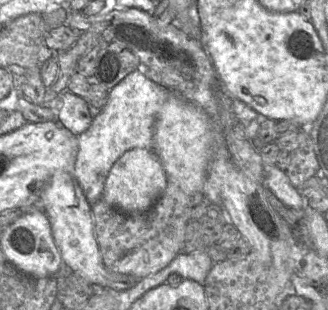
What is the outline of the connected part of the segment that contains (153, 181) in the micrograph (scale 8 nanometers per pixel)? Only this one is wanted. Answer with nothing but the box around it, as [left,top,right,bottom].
[102,149,168,213]

